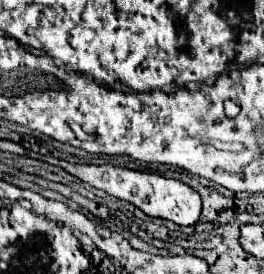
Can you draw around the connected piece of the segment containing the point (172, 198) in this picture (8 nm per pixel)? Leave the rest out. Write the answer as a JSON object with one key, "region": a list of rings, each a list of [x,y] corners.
{"region":[[[42,156],[42,158],[48,164],[56,164],[56,166],[64,168],[66,172],[70,172],[72,176],[76,176],[76,178],[92,184],[94,188],[100,188],[100,190],[104,190],[110,196],[116,196],[120,200],[126,200],[126,202],[134,204],[136,208],[140,208],[148,216],[172,220],[172,222],[182,224],[182,226],[196,224],[196,220],[200,216],[200,208],[202,208],[200,194],[196,190],[192,190],[184,182],[170,180],[170,178],[164,178],[160,174],[138,172],[138,170],[130,170],[130,168],[122,168],[122,166],[112,166],[112,164],[88,166],[88,164],[70,164],[66,160],[58,160],[58,158],[52,158],[52,156]]]}

